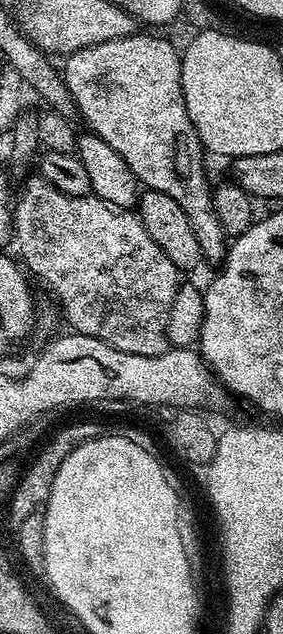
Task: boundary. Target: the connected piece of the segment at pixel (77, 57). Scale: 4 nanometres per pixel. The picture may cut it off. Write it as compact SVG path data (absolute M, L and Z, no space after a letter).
M135 33L128 37L120 37L116 41L104 41L95 47L80 49L76 53L65 56L64 78L74 98L74 105L79 116L86 118L91 132L99 135L120 157L124 157L124 165L132 169L143 188L168 193L184 213L188 213L188 221L192 221L192 233L200 244L202 258L208 264L221 264L228 250L228 236L221 227L214 208L214 192L212 184L206 180L206 167L202 164L204 148L192 121L188 117L188 109L184 105L184 89L182 88L182 57L179 48L174 48L166 39L158 35L142 35Z

